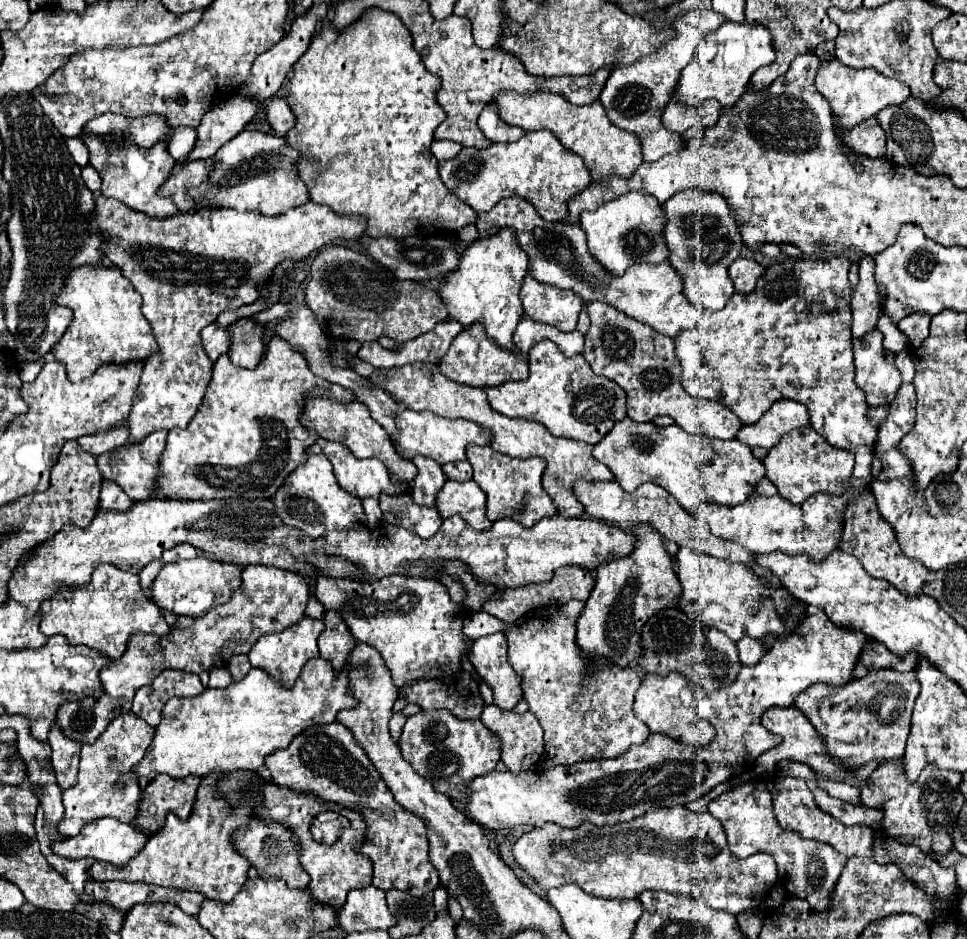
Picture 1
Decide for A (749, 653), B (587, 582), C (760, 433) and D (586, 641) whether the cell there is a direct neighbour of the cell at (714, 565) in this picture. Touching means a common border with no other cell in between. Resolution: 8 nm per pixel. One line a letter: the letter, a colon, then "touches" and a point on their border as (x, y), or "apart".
A: touches (748, 636)
B: apart
C: apart
D: touches (678, 580)

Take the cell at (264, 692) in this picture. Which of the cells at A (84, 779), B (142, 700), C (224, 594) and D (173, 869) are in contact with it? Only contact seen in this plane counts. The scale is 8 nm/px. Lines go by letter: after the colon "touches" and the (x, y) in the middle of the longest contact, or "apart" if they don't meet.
A: touches (143, 755)
B: touches (179, 697)
C: apart
D: touches (212, 772)

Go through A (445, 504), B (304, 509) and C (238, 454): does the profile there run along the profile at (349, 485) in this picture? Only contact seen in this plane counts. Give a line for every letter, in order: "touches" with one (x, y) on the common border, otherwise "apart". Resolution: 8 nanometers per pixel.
A: apart
B: touches (334, 474)
C: touches (310, 444)

